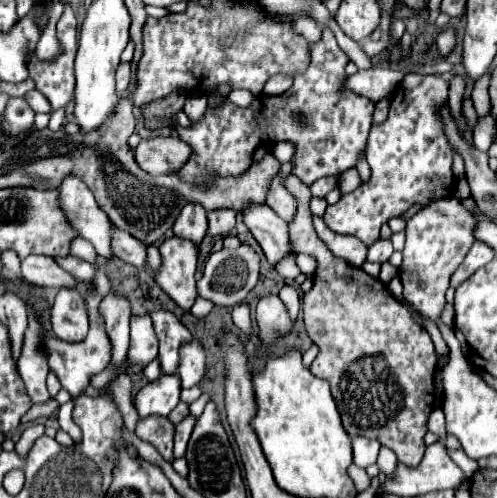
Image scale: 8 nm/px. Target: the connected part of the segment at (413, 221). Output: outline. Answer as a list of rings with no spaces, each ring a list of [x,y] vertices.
[[[456,197],[434,201],[406,221],[406,247],[402,251],[404,259],[400,265],[404,297],[432,321],[440,317],[446,305],[444,295],[450,287],[450,277],[474,243],[476,223],[476,217],[464,209]]]

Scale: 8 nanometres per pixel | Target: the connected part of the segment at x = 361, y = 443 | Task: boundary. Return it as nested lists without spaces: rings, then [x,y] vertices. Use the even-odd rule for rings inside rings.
[[[354,437],[352,447],[354,447],[354,463],[358,467],[368,467],[368,465],[376,463],[378,449],[380,449],[378,441],[372,441],[368,437]]]

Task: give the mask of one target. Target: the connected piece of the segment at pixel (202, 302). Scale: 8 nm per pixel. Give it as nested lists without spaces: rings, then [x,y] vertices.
[[[198,297],[196,299],[196,303],[194,303],[194,307],[190,309],[190,313],[196,317],[196,319],[204,319],[210,311],[212,311],[212,303],[210,301],[206,301],[206,299],[202,299],[202,297]]]

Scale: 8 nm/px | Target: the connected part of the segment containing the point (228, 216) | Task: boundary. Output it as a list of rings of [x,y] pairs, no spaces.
[[[216,209],[216,211],[208,211],[208,233],[212,237],[224,237],[228,235],[234,225],[236,225],[236,217],[238,213],[234,209]]]

